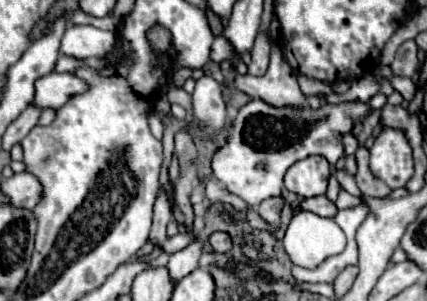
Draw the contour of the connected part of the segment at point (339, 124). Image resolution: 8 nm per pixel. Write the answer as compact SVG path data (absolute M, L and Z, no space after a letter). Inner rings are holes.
M256 98L238 110L238 116L236 116L234 126L230 130L228 142L214 154L214 160L212 160L214 176L228 188L228 192L240 196L248 206L256 208L256 206L260 206L262 200L272 198L272 196L280 196L282 184L284 184L284 174L294 162L304 160L312 154L318 154L318 156L324 156L330 162L330 166L334 166L344 154L342 136L350 134L354 124L364 122L370 114L372 114L372 110L370 110L368 102L358 102L358 100L356 102L340 102L340 104L330 104L330 102L322 100L320 108L314 110L310 106L276 108L276 106L270 106L268 102Z

